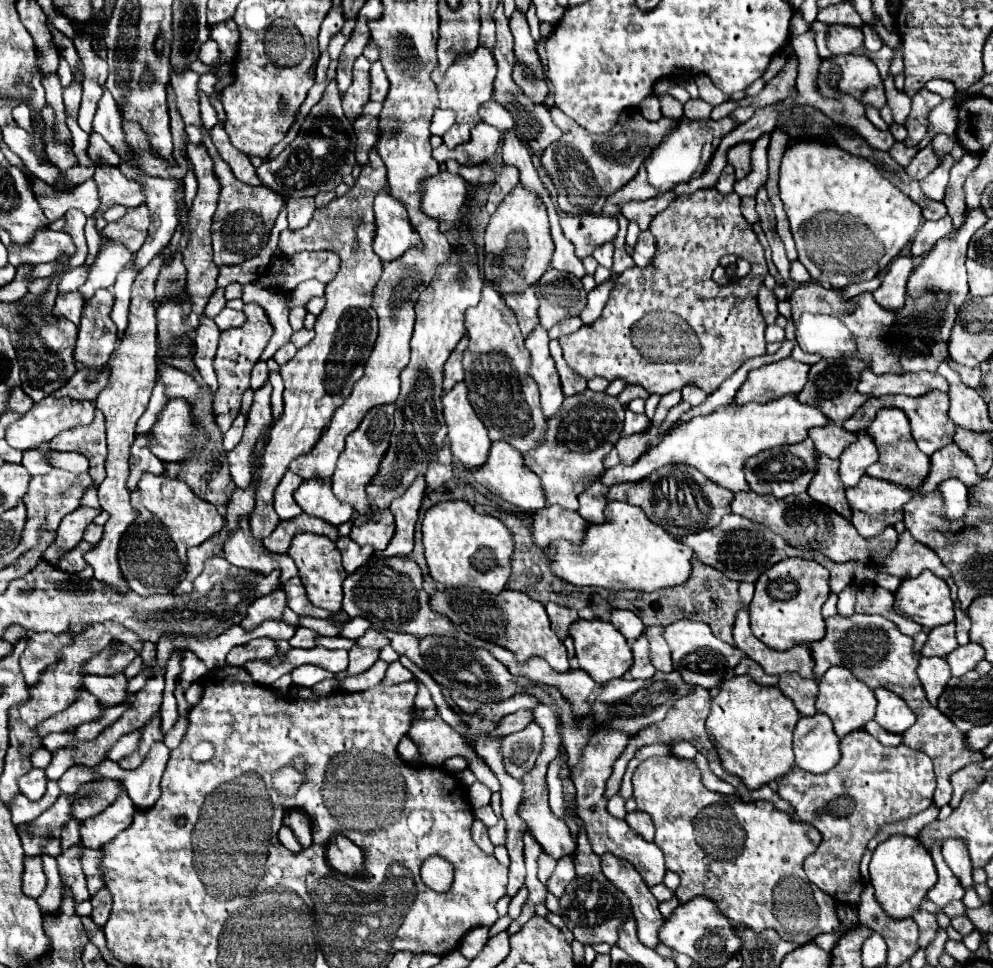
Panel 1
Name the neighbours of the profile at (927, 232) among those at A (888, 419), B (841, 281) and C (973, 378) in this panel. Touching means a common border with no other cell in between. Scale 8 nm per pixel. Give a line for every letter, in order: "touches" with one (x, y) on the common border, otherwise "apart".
A: apart
B: touches (916, 231)
C: apart

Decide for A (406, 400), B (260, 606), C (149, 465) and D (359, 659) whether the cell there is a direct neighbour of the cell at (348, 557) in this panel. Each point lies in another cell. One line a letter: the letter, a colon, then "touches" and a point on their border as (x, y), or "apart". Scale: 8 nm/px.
A: touches (361, 545)
B: apart
C: apart
D: apart

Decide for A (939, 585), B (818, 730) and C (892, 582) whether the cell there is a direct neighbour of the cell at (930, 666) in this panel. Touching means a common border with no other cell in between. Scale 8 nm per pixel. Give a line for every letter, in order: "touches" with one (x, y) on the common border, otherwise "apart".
A: apart
B: apart
C: apart

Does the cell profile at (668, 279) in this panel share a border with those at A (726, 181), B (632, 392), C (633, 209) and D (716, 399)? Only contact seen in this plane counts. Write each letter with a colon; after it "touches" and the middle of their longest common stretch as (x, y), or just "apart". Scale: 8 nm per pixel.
A: touches (721, 192)
B: touches (642, 386)
C: touches (662, 211)
D: touches (736, 371)

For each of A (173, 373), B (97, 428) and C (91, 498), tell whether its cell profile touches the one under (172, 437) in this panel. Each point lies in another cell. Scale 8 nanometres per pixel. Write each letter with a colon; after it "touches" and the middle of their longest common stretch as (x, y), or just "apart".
A: touches (181, 398)
B: apart
C: apart

